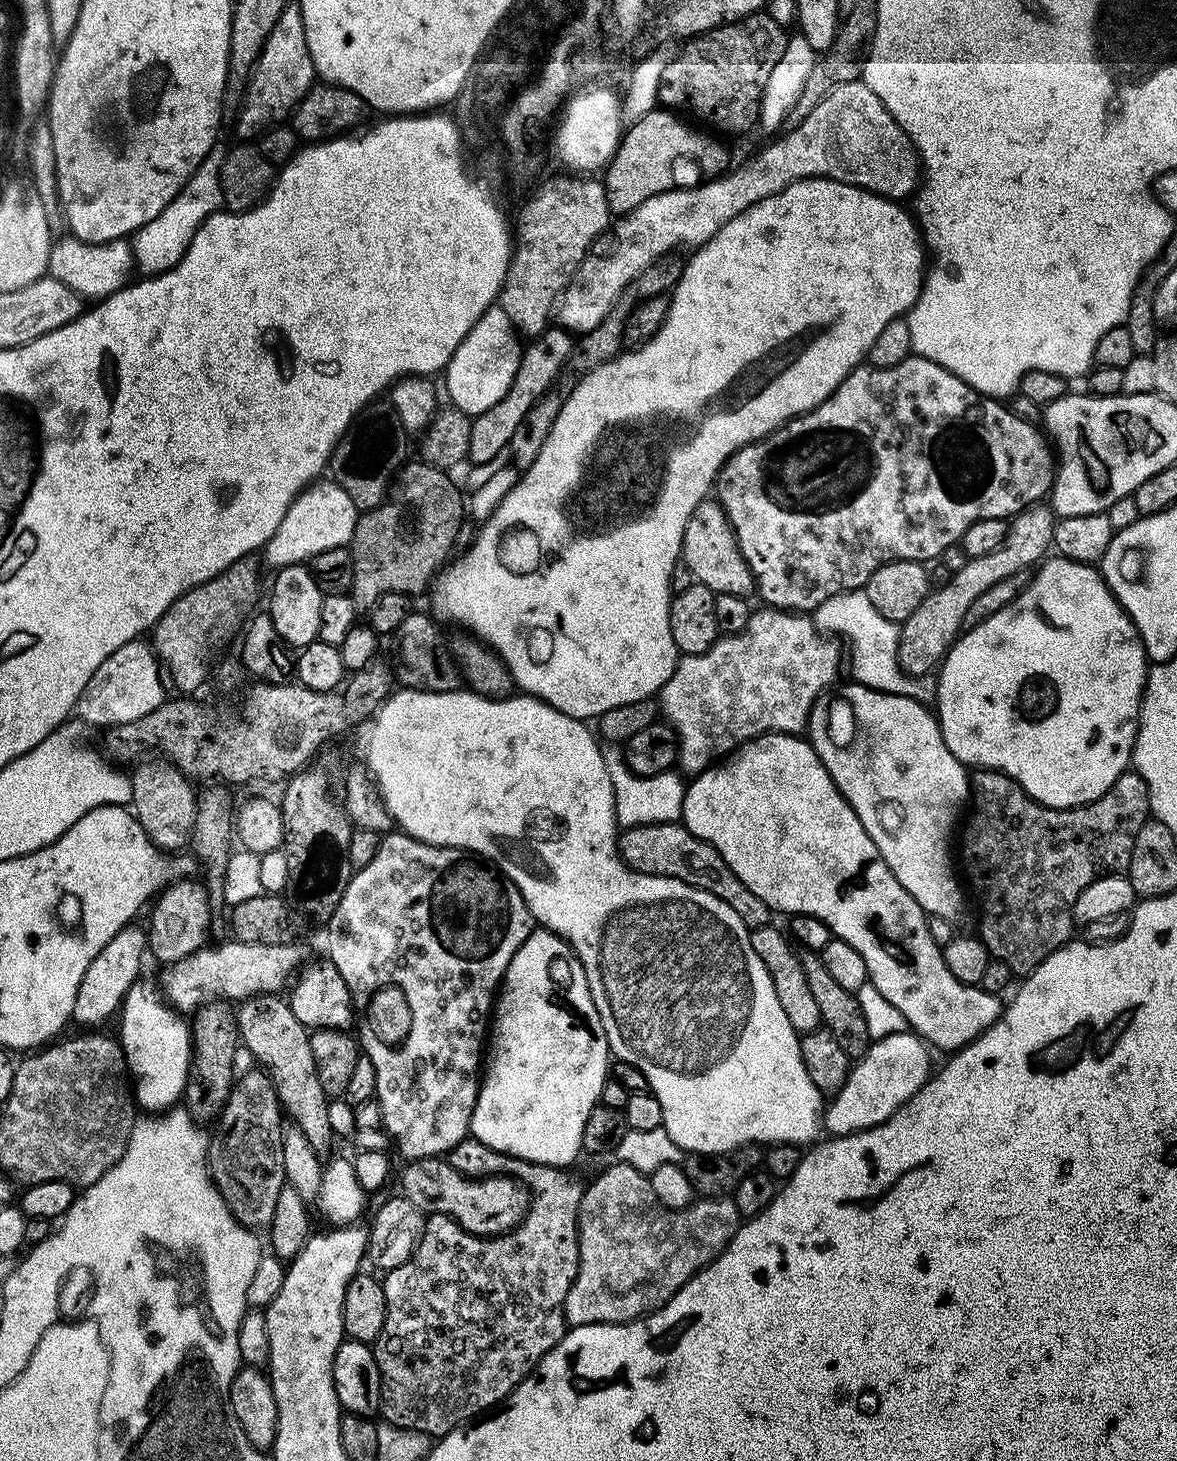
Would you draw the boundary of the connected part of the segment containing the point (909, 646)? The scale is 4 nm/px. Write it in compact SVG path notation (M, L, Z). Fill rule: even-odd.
M1033 506L1021 512L1019 516L1011 521L1008 536L1004 539L1004 543L1000 547L994 549L990 554L978 556L964 562L968 564L962 565L953 574L952 581L949 584L942 585L937 592L935 590L929 591L921 604L910 614L907 620L903 621L900 628L900 655L898 660L903 669L910 674L911 672L928 672L932 667L933 671L943 661L950 645L957 639L958 633L961 631L963 615L966 614L966 610L970 604L996 583L1023 573L1025 571L1023 568L1030 567L1032 563L1035 565L1045 555L1045 553L1043 554L1044 547L1047 546L1048 548L1053 543L1053 527L1054 516L1047 507Z

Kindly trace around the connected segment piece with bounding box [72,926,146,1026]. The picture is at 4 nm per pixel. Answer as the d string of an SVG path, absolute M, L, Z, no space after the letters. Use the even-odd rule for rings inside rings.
M129 926L118 930L106 946L90 962L86 974L76 991L75 1006L72 1011L72 1020L86 1026L98 1026L104 1023L113 1013L113 1016L123 1005L129 990L141 979L140 967L146 960L146 932L143 927Z

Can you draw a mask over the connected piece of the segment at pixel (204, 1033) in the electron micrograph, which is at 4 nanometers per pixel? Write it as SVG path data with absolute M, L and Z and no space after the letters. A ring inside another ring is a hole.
M224 1002L201 1003L190 1020L193 1055L190 1080L193 1085L197 1084L200 1088L195 1088L195 1086L185 1088L183 1099L186 1101L188 1112L198 1122L210 1122L210 1114L214 1114L214 1110L218 1110L218 1106L224 1106L225 1102L228 1101L229 1094L232 1093L232 1085L234 1083L232 1071L236 1068L236 1051L241 1051L242 1041L240 1038L240 1029L234 1023L233 1009L230 1010L227 1007L231 1008Z

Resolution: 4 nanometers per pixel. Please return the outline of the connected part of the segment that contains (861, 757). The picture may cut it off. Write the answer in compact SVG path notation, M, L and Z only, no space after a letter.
M851 683L833 698L832 708L824 698L813 704L806 729L811 746L910 898L928 916L955 921L964 900L960 897L960 884L952 873L952 827L964 799L967 796L969 799L970 776L964 773L967 772L965 765L946 746L937 717L929 709L928 713L908 694L882 692L867 684Z

